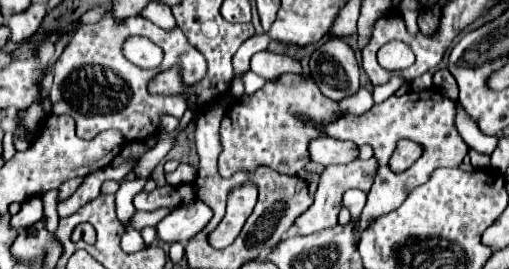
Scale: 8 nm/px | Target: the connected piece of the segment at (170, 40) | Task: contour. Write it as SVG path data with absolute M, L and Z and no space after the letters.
M106 17L94 25L82 25L54 63L54 83L50 89L52 113L72 115L78 137L82 139L94 139L102 131L118 129L124 141L146 141L160 131L162 115L180 119L186 111L186 101L180 97L154 97L148 93L146 85L158 69L140 69L122 55L122 43L130 35L142 35L158 43L164 49L162 63L190 63L190 85L198 83L206 75L204 55L188 43L180 27L166 31L144 17Z

